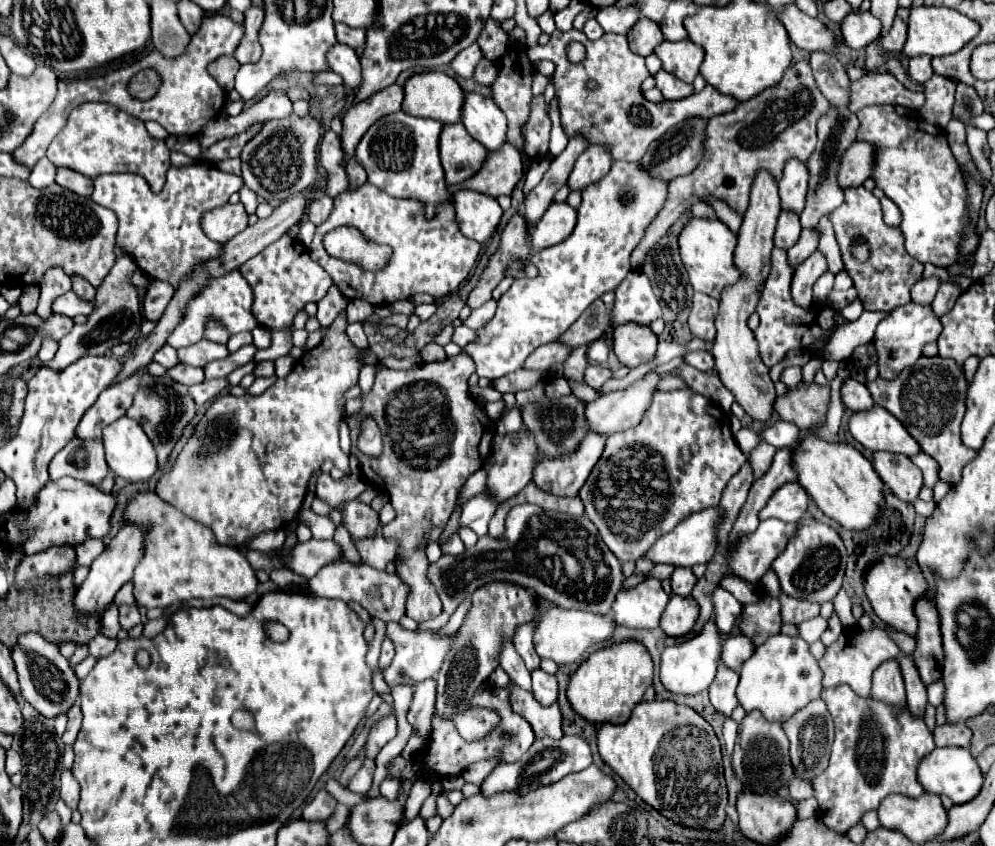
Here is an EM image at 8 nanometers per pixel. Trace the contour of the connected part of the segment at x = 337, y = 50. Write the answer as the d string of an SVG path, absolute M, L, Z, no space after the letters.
M336 43L332 47L332 53L328 53L328 63L330 69L342 77L346 87L358 89L358 85L362 83L362 69L356 51L348 49L348 45Z

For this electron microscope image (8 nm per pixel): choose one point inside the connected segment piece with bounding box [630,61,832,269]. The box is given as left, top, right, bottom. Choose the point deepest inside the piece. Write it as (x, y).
(764, 133)

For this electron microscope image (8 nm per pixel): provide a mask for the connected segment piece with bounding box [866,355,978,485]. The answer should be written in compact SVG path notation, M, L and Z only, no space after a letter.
M920 357L916 365L902 369L894 379L866 381L866 387L876 405L888 409L918 441L920 449L934 457L940 465L940 481L956 485L962 479L962 469L970 463L978 451L968 449L960 441L960 423L966 413L968 381L964 367L954 359Z

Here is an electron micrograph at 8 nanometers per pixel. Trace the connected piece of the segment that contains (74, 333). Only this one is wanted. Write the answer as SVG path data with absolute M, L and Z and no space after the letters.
M122 255L116 259L112 271L104 279L102 287L96 291L96 301L94 301L94 311L88 315L88 321L82 325L74 325L68 335L60 339L60 347L54 355L54 359L40 363L40 367L48 367L52 371L62 371L66 369L72 361L78 361L80 357L88 355L104 355L112 345L116 343L132 343L138 333L140 333L140 303L138 303L138 293L136 287L128 283L132 271L136 269L134 261L128 255Z

